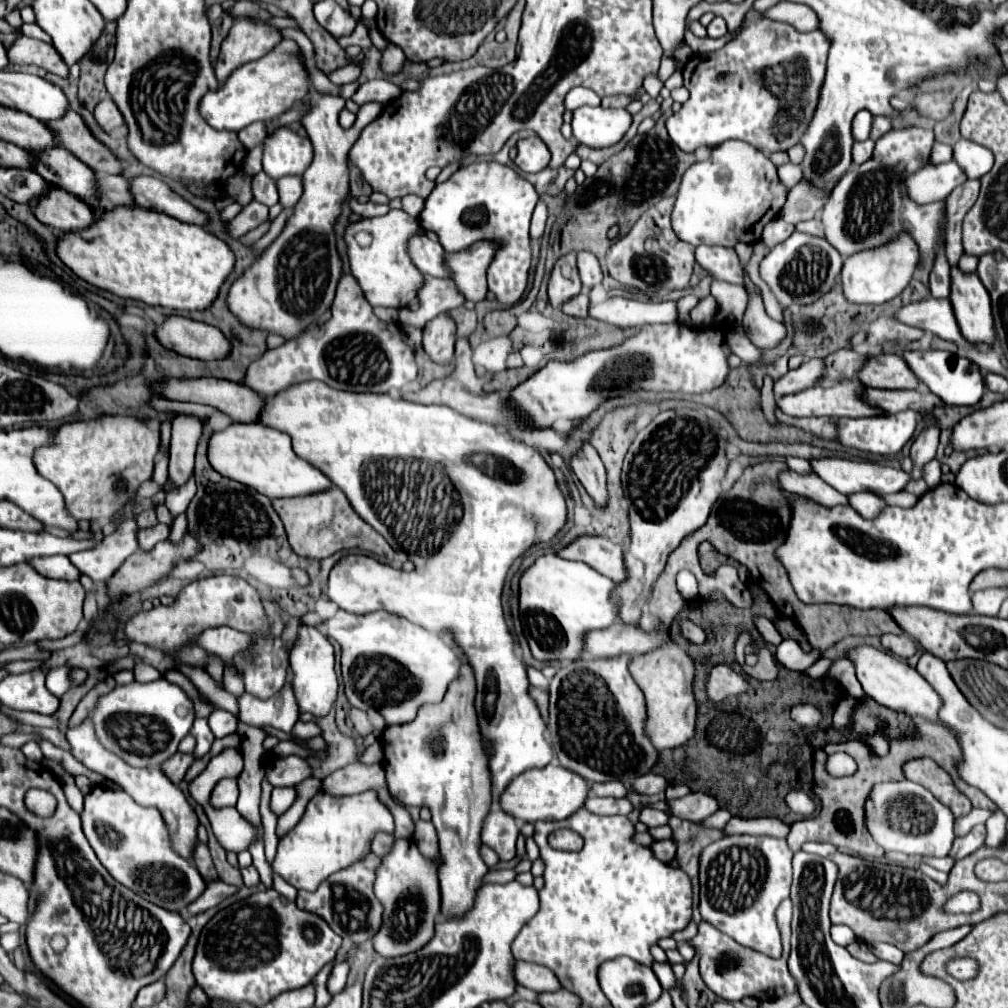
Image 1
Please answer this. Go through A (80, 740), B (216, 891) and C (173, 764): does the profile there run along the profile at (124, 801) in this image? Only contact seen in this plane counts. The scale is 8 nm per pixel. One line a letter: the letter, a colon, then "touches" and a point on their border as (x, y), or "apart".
A: touches (163, 821)
B: touches (195, 898)
C: apart

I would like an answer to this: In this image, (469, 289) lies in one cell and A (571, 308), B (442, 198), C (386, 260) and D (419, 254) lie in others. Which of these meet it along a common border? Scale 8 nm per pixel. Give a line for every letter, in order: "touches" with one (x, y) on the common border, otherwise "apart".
A: apart
B: touches (473, 244)
C: apart
D: touches (444, 265)

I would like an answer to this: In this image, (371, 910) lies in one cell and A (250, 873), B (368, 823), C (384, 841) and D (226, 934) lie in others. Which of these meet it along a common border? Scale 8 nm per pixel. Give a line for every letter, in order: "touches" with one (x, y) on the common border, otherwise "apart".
A: apart
B: touches (333, 874)
C: touches (375, 854)
D: touches (322, 918)

